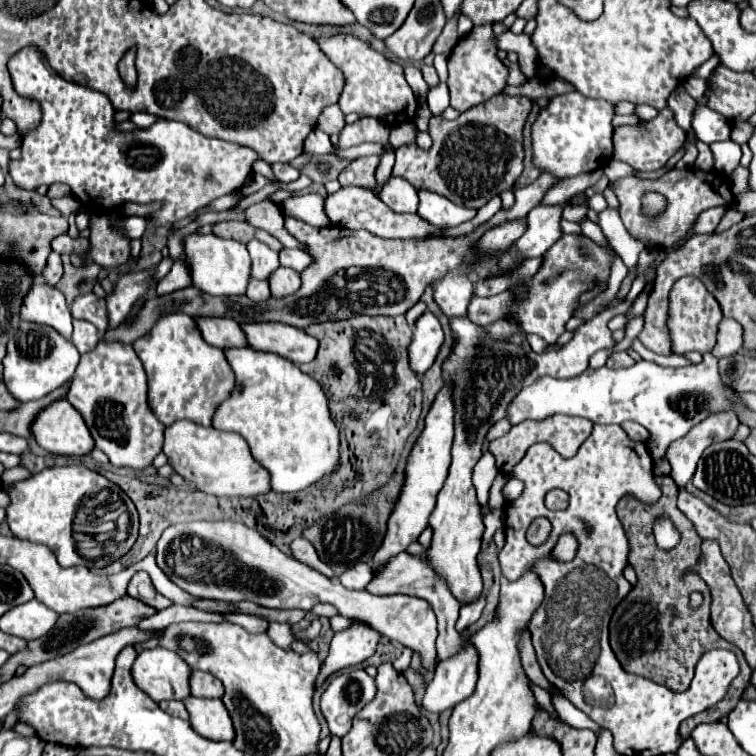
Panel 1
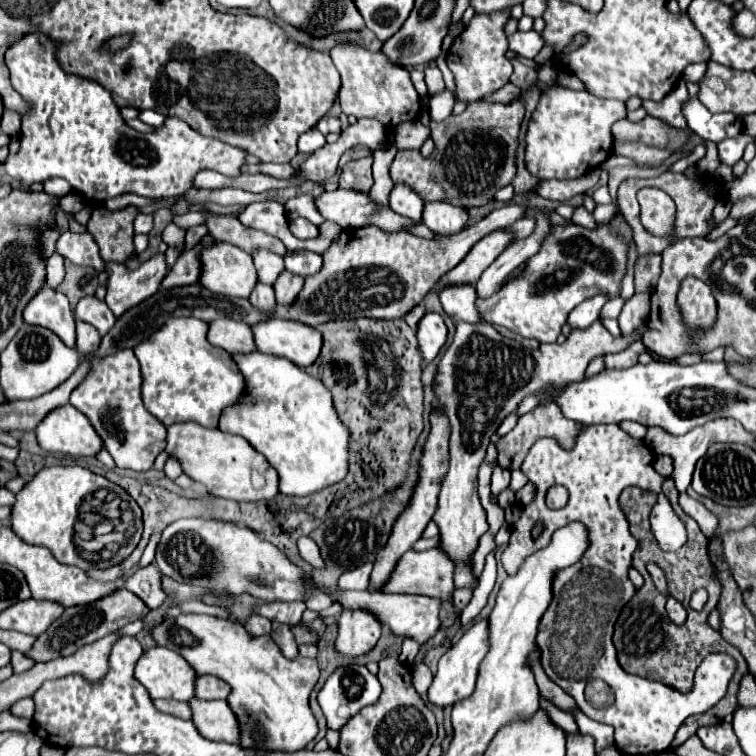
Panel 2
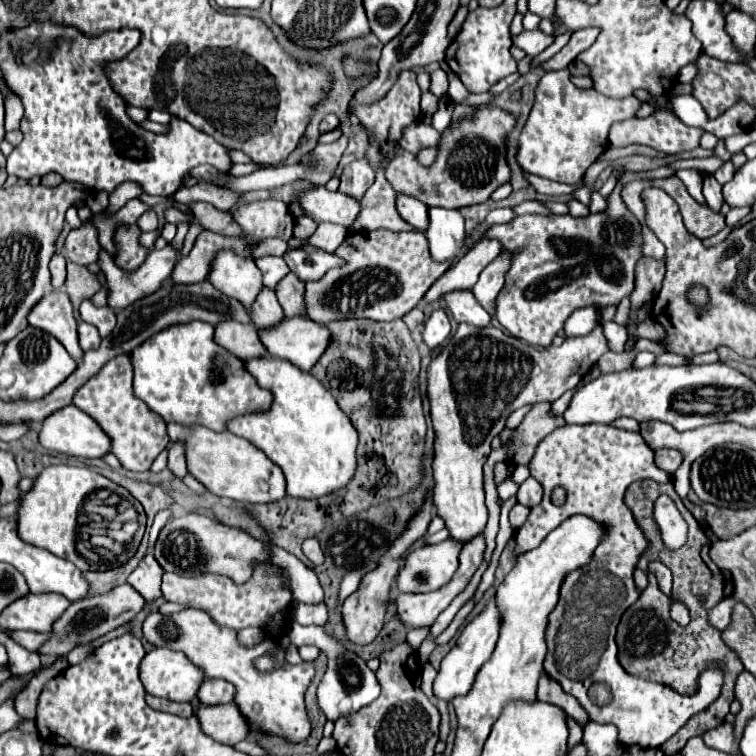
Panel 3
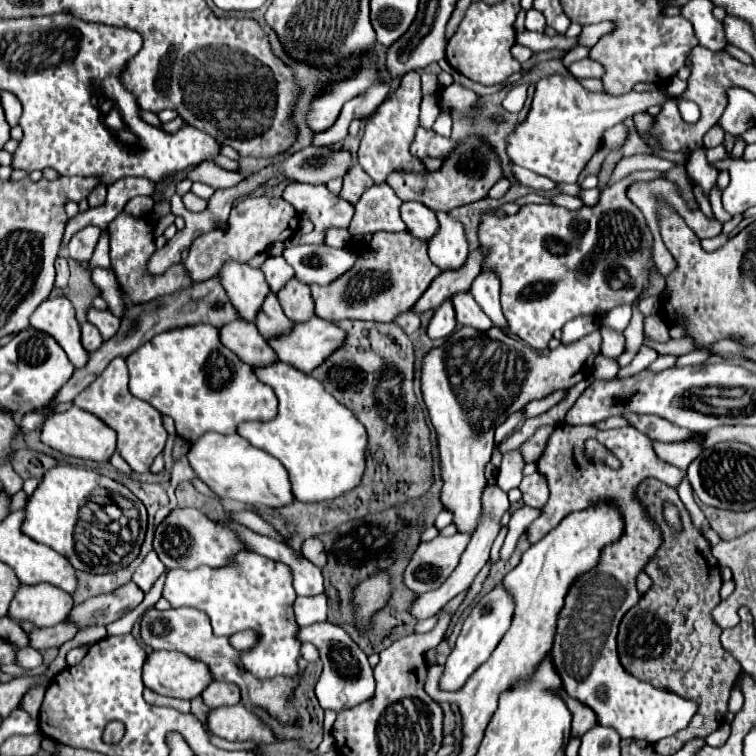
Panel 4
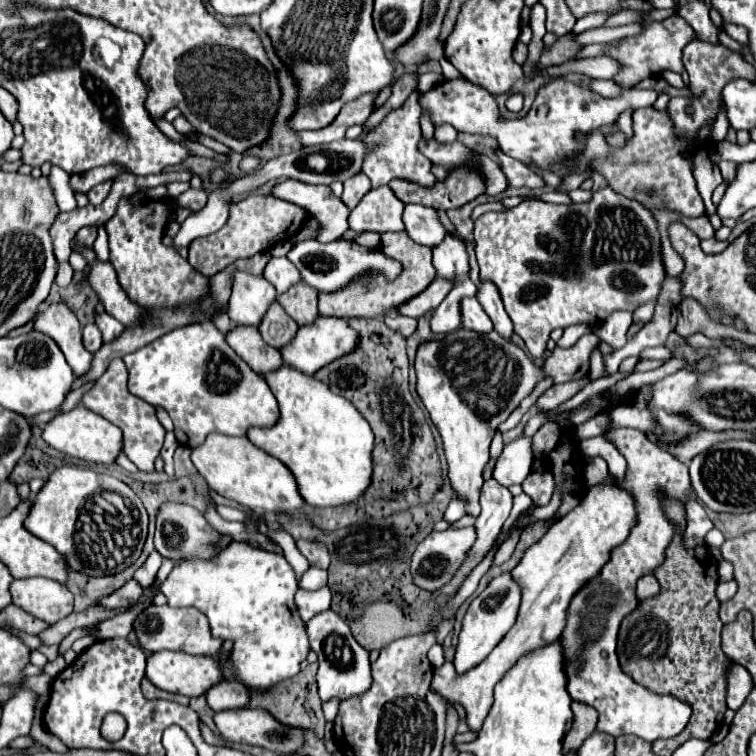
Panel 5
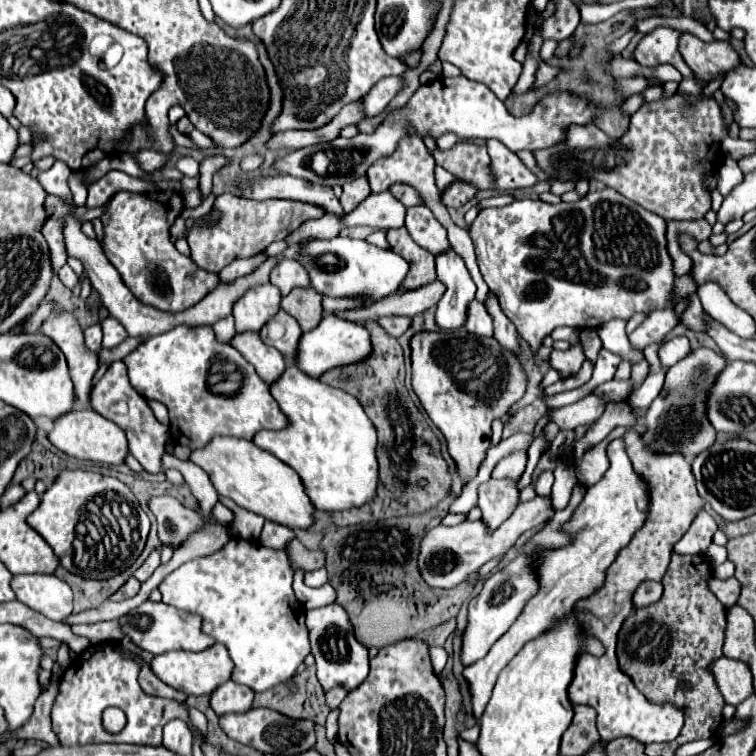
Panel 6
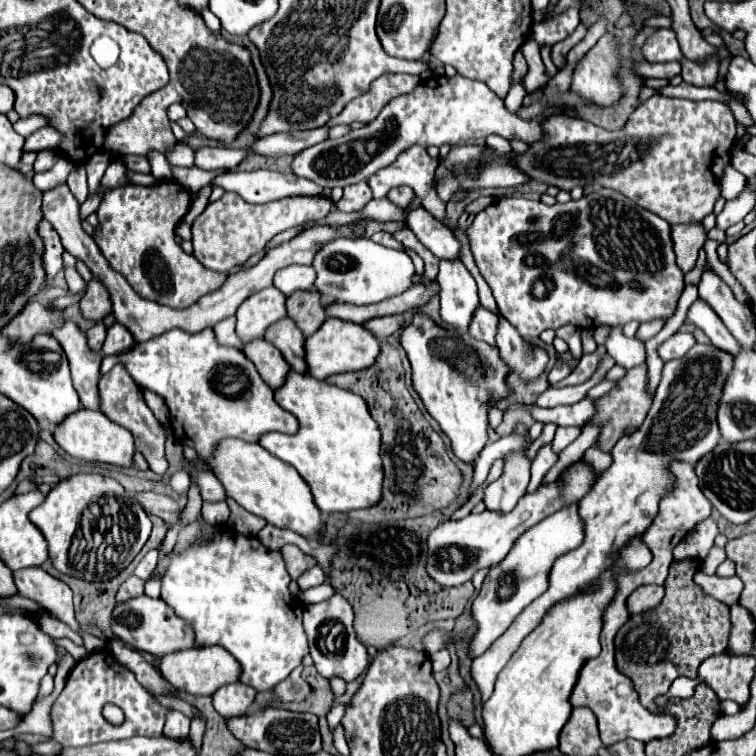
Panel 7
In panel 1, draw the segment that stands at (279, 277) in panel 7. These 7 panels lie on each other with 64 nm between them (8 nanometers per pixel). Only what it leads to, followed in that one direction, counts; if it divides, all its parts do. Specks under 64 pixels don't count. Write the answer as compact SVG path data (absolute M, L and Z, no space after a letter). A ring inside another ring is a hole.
M250 240L246 244L246 248L248 248L250 260L252 260L252 266L250 266L252 276L258 280L268 280L268 276L280 266L278 252L270 250L266 244L262 244L258 240Z

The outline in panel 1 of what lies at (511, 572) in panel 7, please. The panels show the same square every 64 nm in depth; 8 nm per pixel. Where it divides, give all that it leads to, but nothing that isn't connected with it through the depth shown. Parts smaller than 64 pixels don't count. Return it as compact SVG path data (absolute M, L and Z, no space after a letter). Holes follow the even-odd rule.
M466 642L460 654L438 662L432 682L426 686L422 708L432 714L442 714L472 696L478 680L478 652Z

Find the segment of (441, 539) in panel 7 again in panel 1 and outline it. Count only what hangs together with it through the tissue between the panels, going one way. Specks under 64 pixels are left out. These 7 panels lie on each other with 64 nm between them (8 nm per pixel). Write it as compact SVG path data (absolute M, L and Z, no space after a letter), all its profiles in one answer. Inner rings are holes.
M406 552L392 556L392 560L388 560L384 566L380 566L374 572L366 590L372 594L408 594L408 596L426 600L432 606L436 620L438 620L438 640L436 640L438 660L446 660L462 650L464 638L454 630L460 604L456 604L456 600L452 600L452 594L448 592L448 588L444 588L444 580L436 580L436 574L428 568L428 564L424 564L424 560L420 556L410 556Z

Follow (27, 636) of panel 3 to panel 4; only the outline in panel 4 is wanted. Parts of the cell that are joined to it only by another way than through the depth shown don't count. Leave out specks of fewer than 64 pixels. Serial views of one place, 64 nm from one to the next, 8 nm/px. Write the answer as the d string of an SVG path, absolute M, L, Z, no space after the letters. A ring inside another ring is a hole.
M56 624L52 628L34 628L30 632L26 632L30 638L30 646L34 650L46 650L52 646L62 646L64 642L72 640L72 636L76 634L76 626L74 624Z

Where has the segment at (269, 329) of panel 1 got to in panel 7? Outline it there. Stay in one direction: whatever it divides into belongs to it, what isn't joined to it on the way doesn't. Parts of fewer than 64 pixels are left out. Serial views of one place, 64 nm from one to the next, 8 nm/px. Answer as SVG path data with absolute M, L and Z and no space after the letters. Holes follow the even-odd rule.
M326 318L326 322L312 336L306 338L304 352L306 352L304 360L306 360L308 376L316 380L324 380L326 376L332 376L336 372L352 372L352 370L368 368L368 364L372 364L372 360L376 360L376 356L380 354L380 344L376 336L360 324L344 322L338 318Z

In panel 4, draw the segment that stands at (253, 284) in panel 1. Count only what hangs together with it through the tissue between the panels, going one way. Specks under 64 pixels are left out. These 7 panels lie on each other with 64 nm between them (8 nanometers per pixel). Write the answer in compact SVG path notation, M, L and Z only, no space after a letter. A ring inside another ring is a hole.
M268 292L268 296L264 298L254 324L266 340L274 338L274 336L282 336L282 334L290 332L290 328L292 328L292 322L284 316L284 310L280 308L280 302L274 292Z

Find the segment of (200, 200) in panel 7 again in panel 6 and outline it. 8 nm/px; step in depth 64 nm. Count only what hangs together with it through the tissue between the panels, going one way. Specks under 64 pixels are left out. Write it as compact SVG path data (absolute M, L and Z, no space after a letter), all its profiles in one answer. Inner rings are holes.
M212 156L212 158L206 158L202 164L200 164L200 181L199 190L202 192L202 196L206 198L212 191L212 174L222 168L224 164L228 164L228 160L224 156Z

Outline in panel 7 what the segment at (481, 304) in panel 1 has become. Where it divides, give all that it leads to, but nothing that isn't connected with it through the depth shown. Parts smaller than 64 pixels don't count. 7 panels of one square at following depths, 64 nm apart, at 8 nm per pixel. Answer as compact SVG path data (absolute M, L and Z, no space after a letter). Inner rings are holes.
M600 188L598 192L590 192L588 196L582 196L580 200L572 200L568 204L558 202L554 206L546 206L540 200L508 196L508 198L502 198L500 202L492 204L488 208L484 208L480 214L476 214L472 226L466 230L466 234L468 234L470 244L472 244L472 254L476 258L476 266L480 270L480 274L484 276L484 280L488 282L488 286L492 288L492 294L496 298L500 314L506 316L506 320L520 332L522 338L534 338L534 336L540 336L548 328L556 330L556 328L566 326L566 324L572 324L578 328L598 328L598 326L624 326L630 320L648 322L654 318L670 318L674 314L678 298L684 290L684 282L682 282L684 274L676 266L676 256L672 250L670 224L666 220L662 220L660 216L640 208L638 204L634 204L632 200L622 196L620 192L610 190L610 188Z

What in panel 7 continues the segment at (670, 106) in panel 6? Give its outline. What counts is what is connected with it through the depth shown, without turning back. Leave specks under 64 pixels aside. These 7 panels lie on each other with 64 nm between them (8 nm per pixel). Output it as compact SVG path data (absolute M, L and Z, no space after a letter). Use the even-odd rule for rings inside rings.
M652 96L640 104L628 118L626 126L618 132L608 132L586 120L552 116L544 122L546 138L528 146L524 156L514 154L514 162L532 180L558 186L562 190L572 190L582 184L600 184L618 190L638 206L658 214L668 224L692 224L702 222L720 198L720 178L724 166L730 164L730 148L736 138L736 120L724 102L716 100L684 100L684 98L664 98Z

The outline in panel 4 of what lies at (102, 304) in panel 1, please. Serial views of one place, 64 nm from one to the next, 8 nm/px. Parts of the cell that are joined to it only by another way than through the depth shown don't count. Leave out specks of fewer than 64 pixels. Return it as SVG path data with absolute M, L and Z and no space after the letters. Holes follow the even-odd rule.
M90 308L88 310L88 322L92 322L104 340L108 340L112 334L118 332L118 326L120 326L120 320L110 312L110 310L96 310L96 308Z

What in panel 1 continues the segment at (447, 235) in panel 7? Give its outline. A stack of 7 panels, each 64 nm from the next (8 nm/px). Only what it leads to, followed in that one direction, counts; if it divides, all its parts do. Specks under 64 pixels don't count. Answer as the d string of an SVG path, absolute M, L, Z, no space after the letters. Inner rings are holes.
M390 176L378 190L378 198L394 212L416 212L416 188L402 176Z

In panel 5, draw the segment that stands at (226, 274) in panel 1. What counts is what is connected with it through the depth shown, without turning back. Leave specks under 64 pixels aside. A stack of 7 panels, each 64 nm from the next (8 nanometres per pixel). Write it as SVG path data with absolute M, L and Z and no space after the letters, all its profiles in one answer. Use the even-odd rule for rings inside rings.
M236 270L228 302L228 316L234 324L258 326L272 300L276 300L276 290L264 276Z

